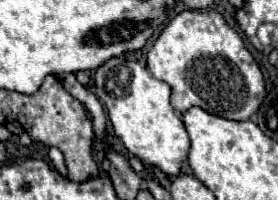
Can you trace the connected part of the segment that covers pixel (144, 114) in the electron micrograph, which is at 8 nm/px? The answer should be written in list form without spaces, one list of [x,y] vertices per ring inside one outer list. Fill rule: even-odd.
[[[110,58],[94,74],[94,94],[104,104],[116,136],[126,150],[144,164],[160,168],[166,176],[178,176],[190,152],[190,138],[182,116],[170,104],[170,86],[140,66],[136,60]]]

